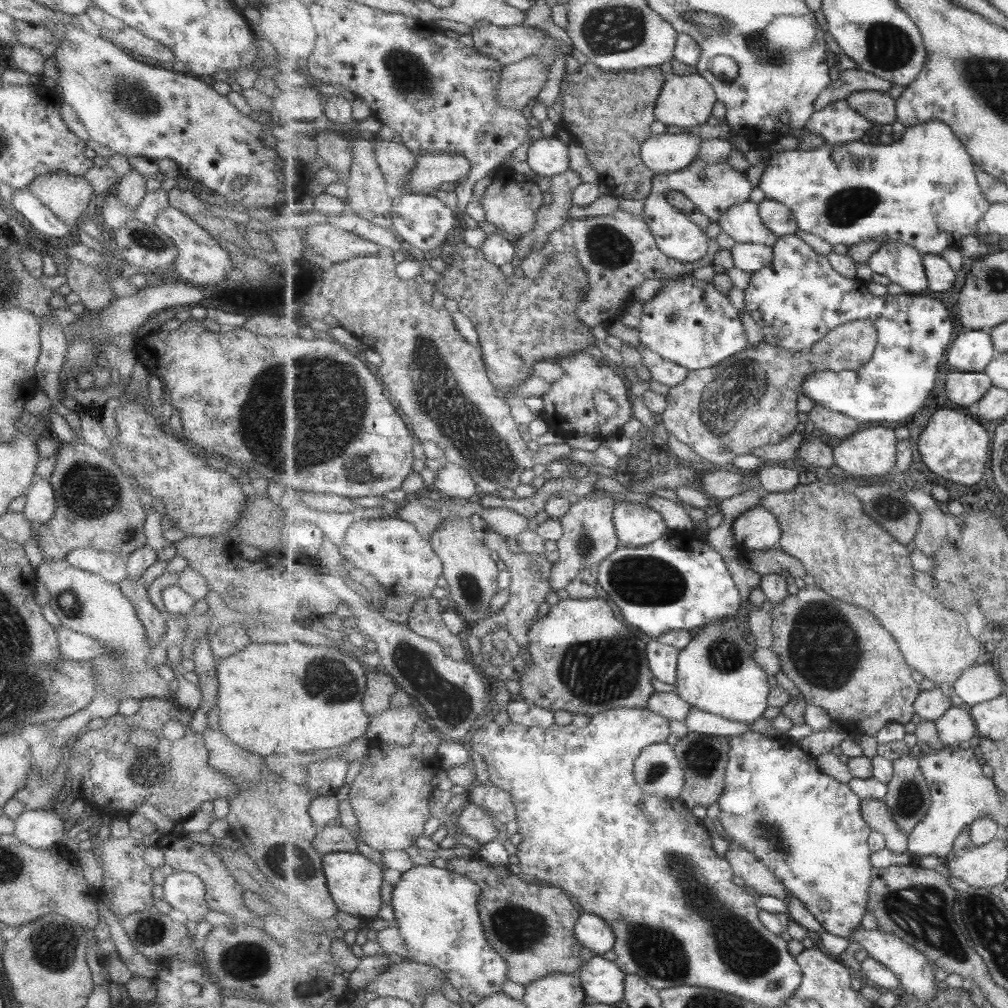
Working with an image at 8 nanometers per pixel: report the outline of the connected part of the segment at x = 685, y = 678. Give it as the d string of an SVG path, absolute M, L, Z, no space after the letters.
M725 622L699 628L691 643L680 652L675 692L698 710L752 725L763 718L772 693L767 672L757 663L756 648L749 644L741 628L729 627Z

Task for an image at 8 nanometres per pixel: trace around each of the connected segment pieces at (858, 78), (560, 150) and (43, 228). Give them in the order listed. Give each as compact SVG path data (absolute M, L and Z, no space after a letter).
M863 69L842 70L838 79L832 81L815 101L815 110L823 110L837 100L846 100L854 92L873 90L888 93L892 85L892 82Z
M543 136L529 146L526 162L537 176L556 179L570 170L569 148L558 136Z
M27 187L21 190L15 190L11 196L11 206L18 214L29 222L35 231L46 236L68 236L69 226L61 220L58 220L49 209L47 209L29 190Z

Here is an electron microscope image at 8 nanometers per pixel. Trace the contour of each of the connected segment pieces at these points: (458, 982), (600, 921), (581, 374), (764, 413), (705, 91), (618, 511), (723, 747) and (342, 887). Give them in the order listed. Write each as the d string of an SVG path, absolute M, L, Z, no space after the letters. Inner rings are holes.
M433 864L429 865L415 865L411 870L404 872L401 874L401 879L398 883L394 885L393 895L391 904L394 909L394 916L398 922L398 927L401 929L401 935L403 936L403 940L405 940L405 944L408 945L408 954L407 958L409 960L413 960L417 963L421 964L429 964L435 965L437 968L440 968L444 971L444 975L448 980L453 983L453 986L457 987L460 995L464 1000L469 1001L472 1004L481 1002L485 1000L488 996L492 994L501 993L501 986L505 984L508 980L508 961L506 958L503 958L493 945L489 943L487 936L485 936L485 927L483 919L480 915L480 906L479 899L482 893L484 892L484 888L472 878L465 876L464 874L459 874L453 871L450 871L447 868L436 867Z
M584 911L576 924L576 936L583 945L599 956L603 956L609 950L613 951L617 942L612 926L609 926L604 918L599 914Z
M585 351L567 354L555 360L555 363L559 364L565 373L551 383L551 390L547 394L541 396L544 405L539 415L549 424L551 432L563 439L588 434L602 444L623 435L624 426L634 416L634 408L633 402L629 400L629 384L623 380L618 368ZM601 390L608 392L619 403L621 410L615 418L605 418L598 413L594 398Z
M856 320L838 326L811 349L801 352L781 349L765 341L760 342L720 365L690 371L683 384L670 387L666 394L668 405L661 414L661 421L666 430L691 447L697 456L711 462L718 469L732 468L732 462L737 456L751 454L760 446L777 444L797 428L797 424L801 422L799 396L804 394L803 383L809 374L819 370L859 370L874 357L877 345L878 328L874 322L868 320Z
M697 71L689 76L676 76L666 81L656 104L656 117L665 126L677 126L686 130L704 125L715 110L718 96L713 85Z
M619 501L614 510L618 537L622 546L652 545L670 531L660 511L648 504Z
M691 731L683 738L678 739L674 750L680 759L680 766L684 767L686 772L685 789L680 799L690 809L699 805L707 807L713 803L718 803L724 794L726 772L732 747L730 739L730 737L726 736L715 736Z
M333 851L324 854L324 871L332 897L342 912L360 919L376 918L379 910L383 908L383 900L381 900L381 886L385 882L383 868L385 870L388 866L384 864L381 867L360 853Z

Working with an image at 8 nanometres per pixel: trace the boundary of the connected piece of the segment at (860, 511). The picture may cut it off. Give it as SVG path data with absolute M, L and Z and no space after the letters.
M817 480L809 484L799 484L784 493L768 493L763 504L767 510L777 515L781 523L783 536L780 548L788 555L798 558L825 592L875 614L897 639L906 662L924 678L937 687L949 690L966 669L976 665L977 658L981 656L981 642L971 636L965 616L957 610L949 609L941 600L925 594L915 584L912 552L865 512L863 501L855 493L845 489L845 486L843 488L843 484L825 484Z

